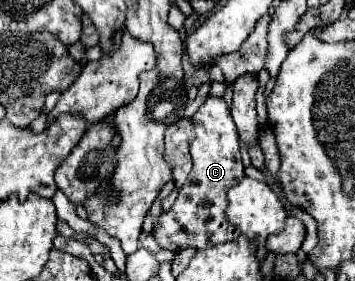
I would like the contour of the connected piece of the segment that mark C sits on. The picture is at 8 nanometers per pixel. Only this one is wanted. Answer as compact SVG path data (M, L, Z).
M208 96L208 100L194 114L194 132L196 136L190 144L190 154L194 162L192 172L188 174L186 184L180 188L174 206L168 212L160 212L160 216L154 220L152 236L162 250L204 250L208 246L232 242L240 236L240 230L226 220L226 192L244 178L244 166L240 158L236 124L224 98Z

